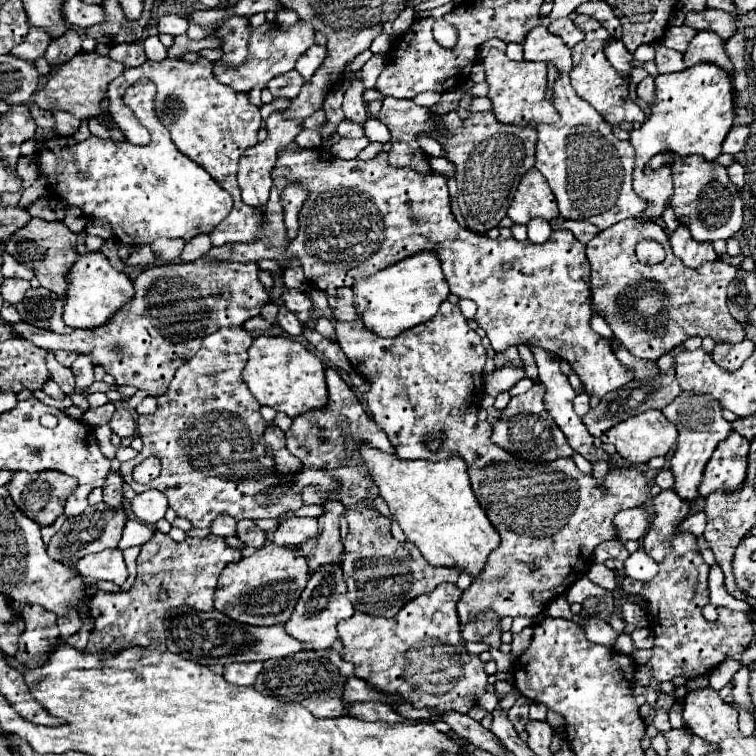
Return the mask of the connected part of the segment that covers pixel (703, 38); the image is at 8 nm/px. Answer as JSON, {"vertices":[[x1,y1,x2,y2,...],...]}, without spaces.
{"vertices":[[703,30,703,32,699,32,691,40,687,52,683,54,683,62,685,62,687,68,695,66,695,64,701,64,701,62,717,64,719,68,723,68,725,72,729,72,729,76,733,76,733,64,727,58,723,46,725,44,723,44,723,40,717,34]]}

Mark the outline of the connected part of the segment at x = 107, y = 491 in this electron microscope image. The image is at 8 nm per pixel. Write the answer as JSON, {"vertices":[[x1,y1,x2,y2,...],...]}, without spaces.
{"vertices":[[111,472,103,486,103,502,111,508,123,508,123,492,121,492,123,480,117,472]]}

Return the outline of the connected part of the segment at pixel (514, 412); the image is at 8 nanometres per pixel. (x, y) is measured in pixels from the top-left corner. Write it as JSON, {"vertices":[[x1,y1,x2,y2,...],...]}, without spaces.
{"vertices":[[535,382,529,392,521,396,513,396,507,408,503,410,499,422,493,426,491,440,521,460,553,462,557,458,567,458,573,454,573,448,567,444,567,438,543,408,543,394,545,394,545,386,541,382]]}

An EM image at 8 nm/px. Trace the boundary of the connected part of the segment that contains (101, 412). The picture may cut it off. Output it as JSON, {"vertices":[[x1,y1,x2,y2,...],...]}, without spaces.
{"vertices":[[109,402,105,406,87,410,87,414,83,414,83,421,90,425,98,425,98,421,101,424,109,424,109,420,113,418,113,412,115,412,115,406]]}

